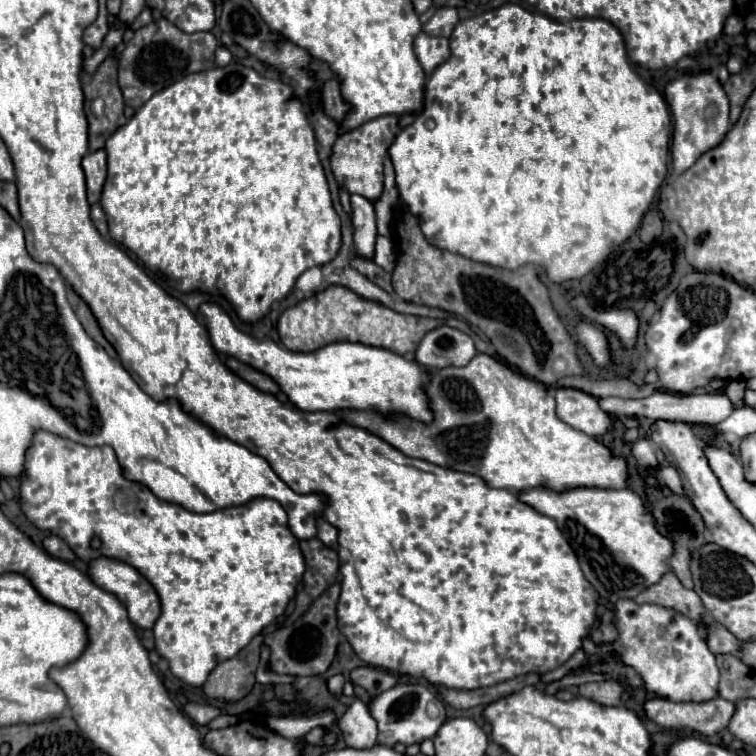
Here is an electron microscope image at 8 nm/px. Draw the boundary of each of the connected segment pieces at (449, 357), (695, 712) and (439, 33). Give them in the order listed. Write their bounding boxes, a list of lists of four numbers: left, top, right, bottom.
[[415,325,475,369],[643,697,735,735],[423,7,459,37]]

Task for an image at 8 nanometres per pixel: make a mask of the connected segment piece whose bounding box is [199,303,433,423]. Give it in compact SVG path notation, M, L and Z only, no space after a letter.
M203 303L199 307L199 317L203 319L205 329L209 333L209 341L217 353L231 355L241 363L253 365L253 369L261 369L261 373L269 373L269 377L277 381L289 401L303 411L373 407L381 413L399 411L425 423L433 419L433 411L429 409L429 399L423 389L429 383L429 373L419 363L407 361L393 351L339 341L329 343L311 353L295 353L281 347L269 337L257 341L251 335L241 333L233 325L231 317L215 303Z

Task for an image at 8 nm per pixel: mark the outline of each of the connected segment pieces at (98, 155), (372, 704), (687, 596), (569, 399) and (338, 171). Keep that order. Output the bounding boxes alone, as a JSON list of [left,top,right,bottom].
[[83,151,107,205],[367,683,447,747],[635,571,705,621],[555,389,611,435],[331,115,399,203]]

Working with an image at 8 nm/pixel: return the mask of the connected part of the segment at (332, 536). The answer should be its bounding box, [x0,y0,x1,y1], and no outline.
[317,517,337,549]

